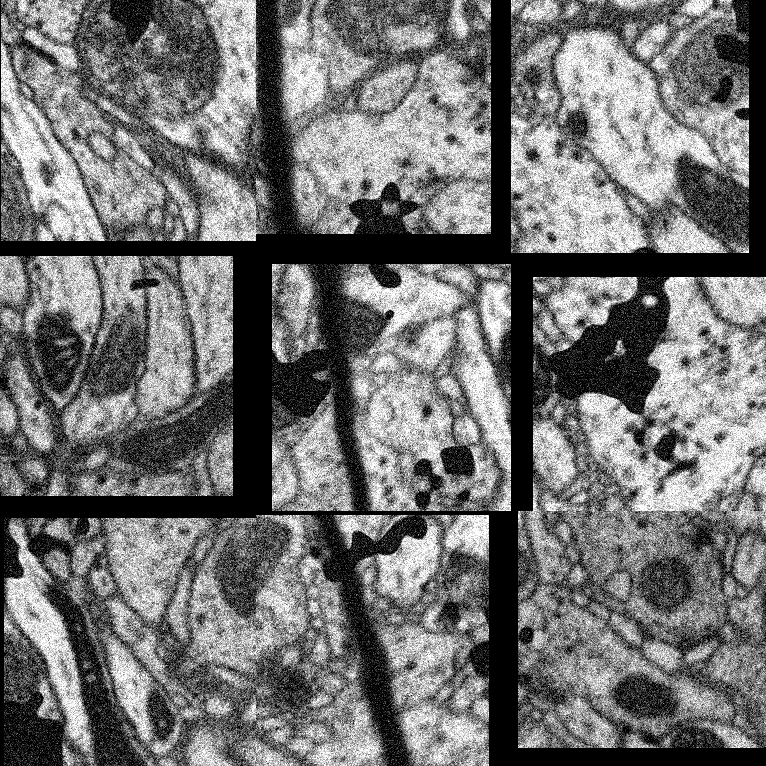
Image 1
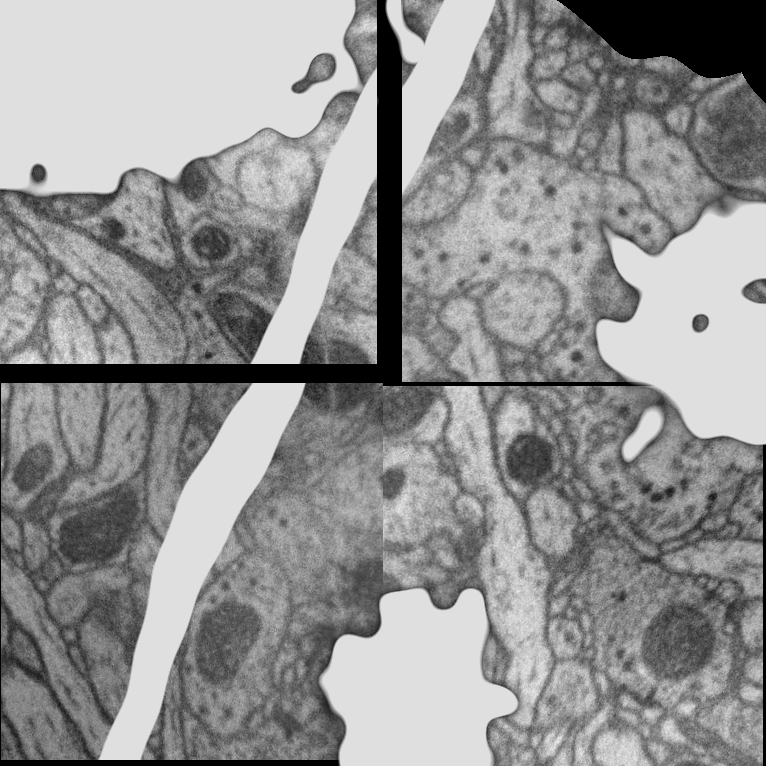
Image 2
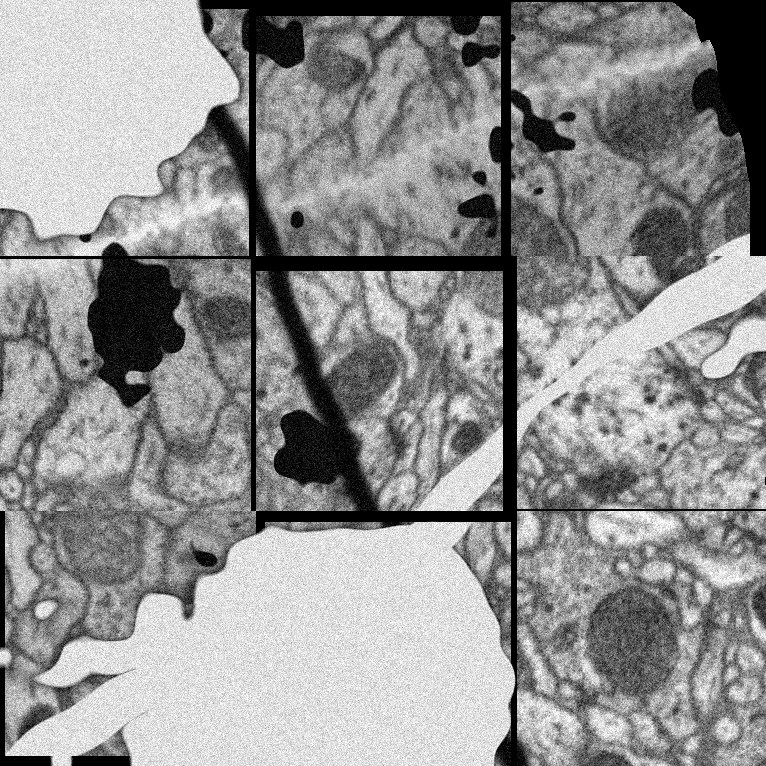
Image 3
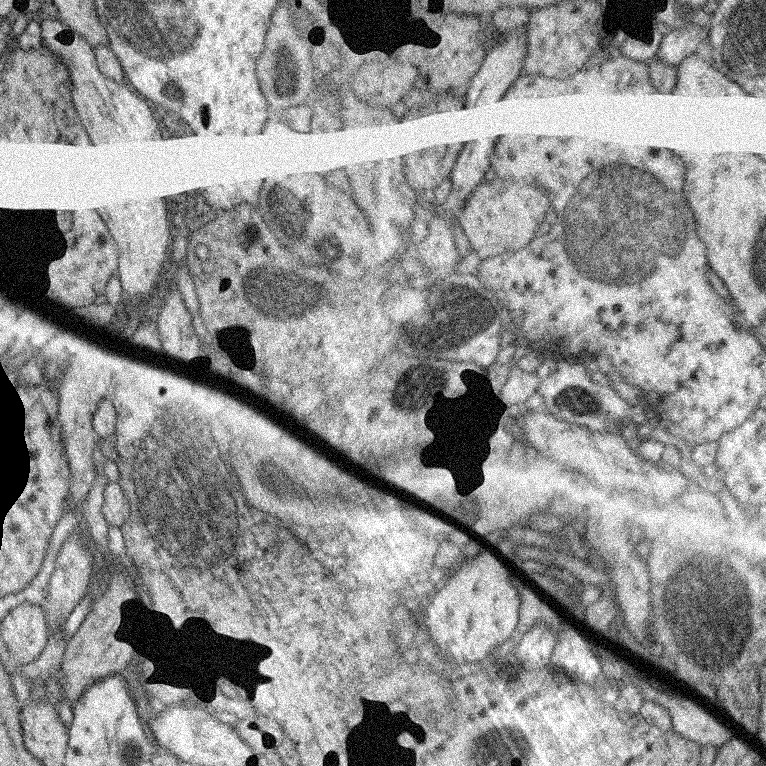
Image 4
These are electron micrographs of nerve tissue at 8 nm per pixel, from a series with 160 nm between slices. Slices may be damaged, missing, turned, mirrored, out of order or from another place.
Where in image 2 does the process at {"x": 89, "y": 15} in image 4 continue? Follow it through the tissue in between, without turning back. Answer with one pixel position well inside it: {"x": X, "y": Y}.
{"x": 158, "y": 333}

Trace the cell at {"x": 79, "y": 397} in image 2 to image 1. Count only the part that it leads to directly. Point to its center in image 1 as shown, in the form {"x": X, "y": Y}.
{"x": 166, "y": 389}

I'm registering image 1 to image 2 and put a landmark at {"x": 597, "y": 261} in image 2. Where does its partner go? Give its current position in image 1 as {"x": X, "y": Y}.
{"x": 532, "y": 189}

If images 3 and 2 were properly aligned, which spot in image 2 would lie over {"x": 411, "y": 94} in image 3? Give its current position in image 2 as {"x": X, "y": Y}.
{"x": 518, "y": 133}

